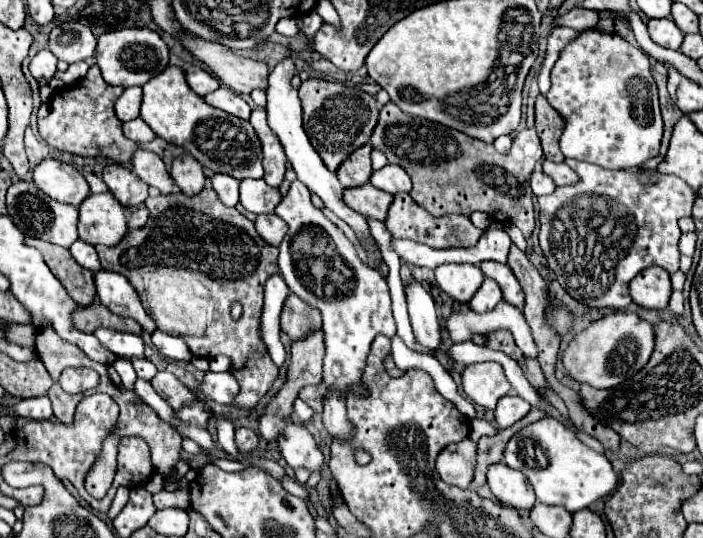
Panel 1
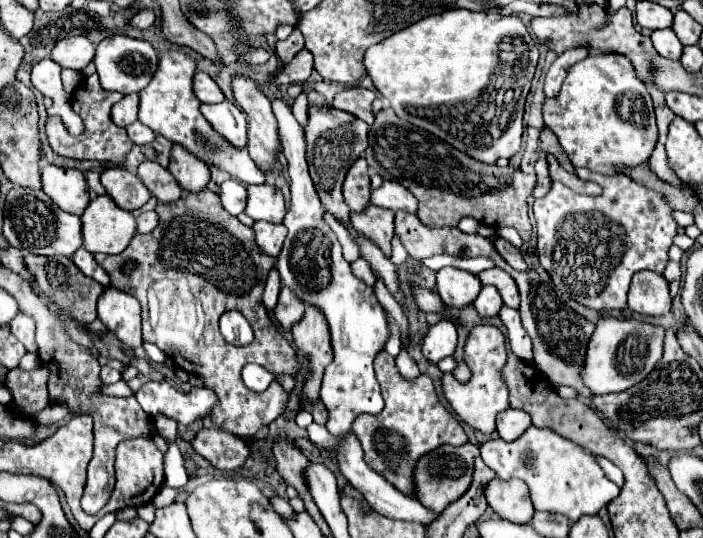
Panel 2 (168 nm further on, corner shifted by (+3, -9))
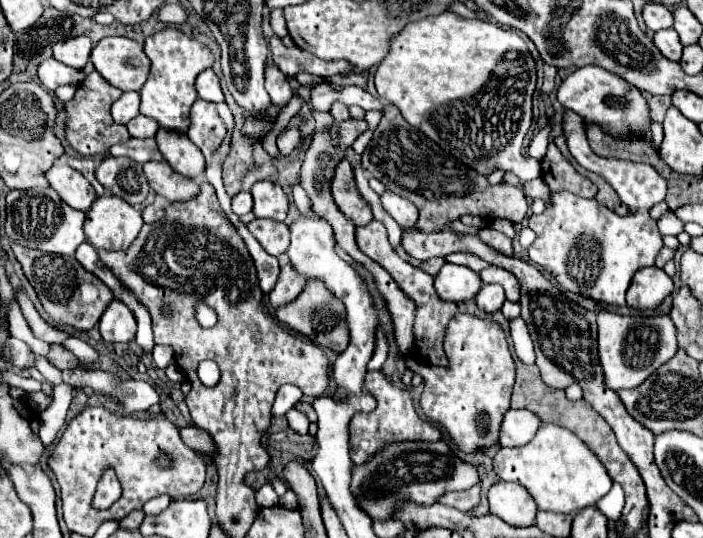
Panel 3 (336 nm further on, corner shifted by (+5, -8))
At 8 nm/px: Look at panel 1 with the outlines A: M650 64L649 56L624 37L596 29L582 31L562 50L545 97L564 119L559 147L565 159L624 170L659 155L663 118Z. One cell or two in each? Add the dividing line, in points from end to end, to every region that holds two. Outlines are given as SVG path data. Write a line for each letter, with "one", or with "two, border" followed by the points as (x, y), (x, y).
A: one

